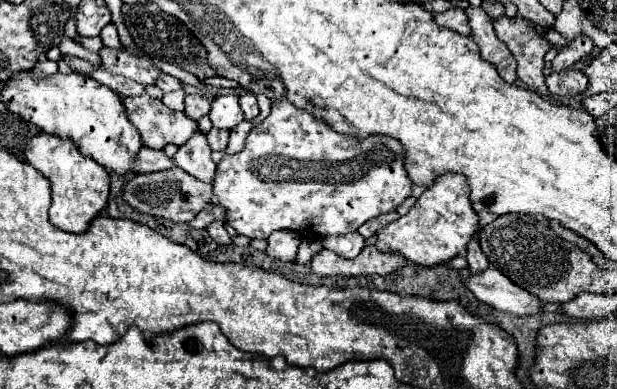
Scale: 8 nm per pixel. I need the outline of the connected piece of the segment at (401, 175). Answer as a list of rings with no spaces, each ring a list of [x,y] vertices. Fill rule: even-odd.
[[[274,100],[268,118],[252,128],[244,150],[234,156],[226,154],[216,166],[210,204],[226,210],[226,224],[238,234],[266,240],[276,230],[292,230],[298,234],[312,232],[320,236],[356,232],[366,220],[396,210],[410,194],[412,182],[404,170],[404,152],[398,140],[388,136],[368,136],[364,140],[344,136],[288,100]]]

